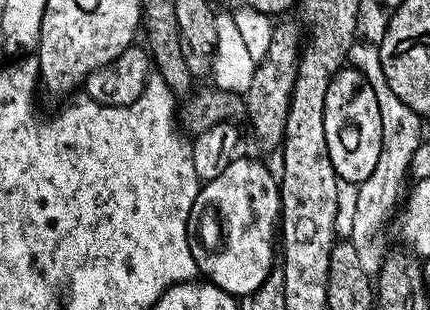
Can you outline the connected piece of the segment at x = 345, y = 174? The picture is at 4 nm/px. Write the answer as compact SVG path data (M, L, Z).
M343 68L328 84L328 96L324 100L324 136L332 168L343 183L357 184L372 176L376 160L382 151L382 121L380 104L372 84L368 84L361 69Z

